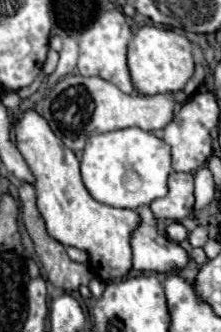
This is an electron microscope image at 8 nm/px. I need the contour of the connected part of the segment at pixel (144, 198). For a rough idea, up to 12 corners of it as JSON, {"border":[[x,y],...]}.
{"border":[[138,127],[90,135],[88,193],[138,209],[168,193],[170,147]]}

